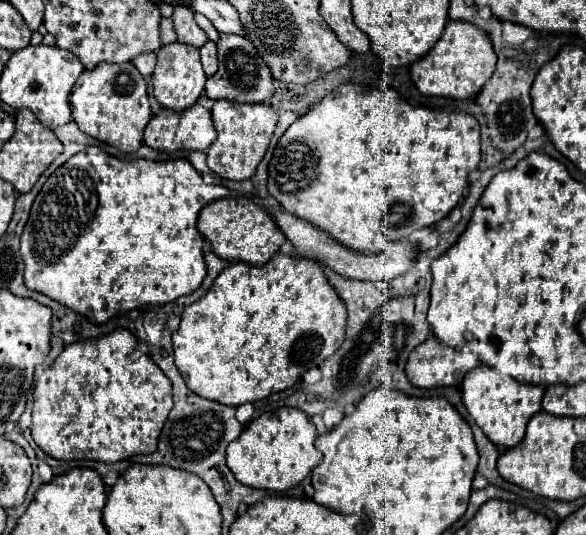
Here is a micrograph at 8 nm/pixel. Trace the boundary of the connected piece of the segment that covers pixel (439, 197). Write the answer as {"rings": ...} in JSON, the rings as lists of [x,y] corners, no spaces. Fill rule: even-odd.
{"rings":[[[342,84],[334,92],[330,92],[322,102],[312,106],[312,110],[308,114],[298,118],[286,130],[286,134],[278,140],[278,146],[268,164],[268,192],[280,202],[280,206],[286,212],[310,222],[318,230],[332,236],[338,244],[342,244],[354,252],[360,252],[360,254],[378,254],[386,248],[386,242],[404,240],[414,230],[428,228],[428,226],[434,226],[440,220],[444,220],[454,210],[454,206],[458,206],[458,202],[464,198],[464,190],[468,186],[468,174],[478,166],[478,162],[480,162],[480,126],[474,116],[460,114],[460,112],[440,114],[440,112],[426,110],[426,108],[414,108],[408,102],[404,102],[393,88],[378,90],[362,88],[358,84]]]}

